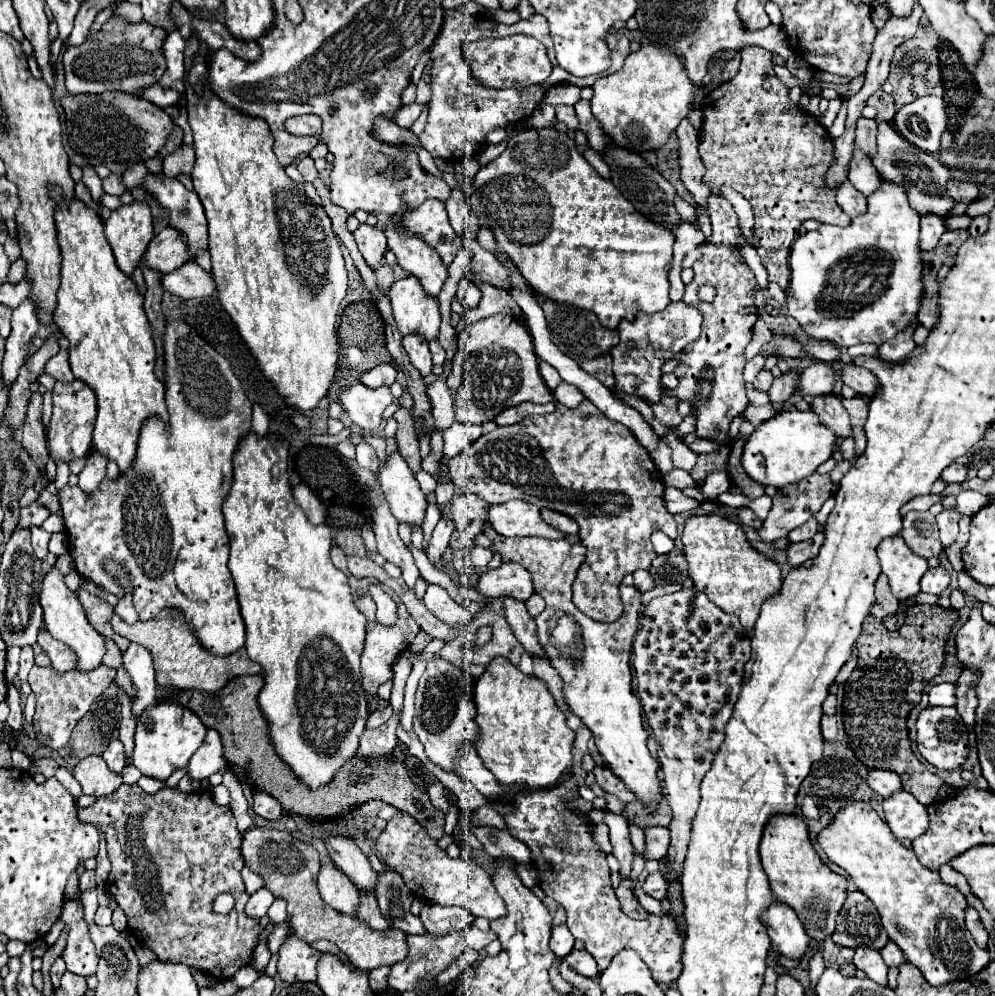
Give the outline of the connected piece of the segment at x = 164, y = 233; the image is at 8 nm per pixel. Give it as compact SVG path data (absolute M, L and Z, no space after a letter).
M172 227L162 229L148 245L142 265L148 269L154 269L158 273L170 273L178 267L182 267L188 261L186 243L182 241L180 233Z

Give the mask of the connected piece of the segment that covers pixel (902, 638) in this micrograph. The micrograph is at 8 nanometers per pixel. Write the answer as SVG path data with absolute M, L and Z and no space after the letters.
M912 605L906 621L896 631L886 631L880 619L868 617L856 641L858 665L844 685L844 727L850 747L858 759L870 769L890 769L902 777L904 791L912 793L922 805L936 801L944 781L930 773L912 753L906 717L912 705L920 701L924 685L940 673L944 661L944 645L958 613L940 605Z

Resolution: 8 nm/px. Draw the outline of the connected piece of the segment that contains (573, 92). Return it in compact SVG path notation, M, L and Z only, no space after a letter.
M570 83L554 85L552 89L548 89L544 101L550 103L550 105L554 105L554 107L556 105L576 105L580 101L580 89L572 87Z

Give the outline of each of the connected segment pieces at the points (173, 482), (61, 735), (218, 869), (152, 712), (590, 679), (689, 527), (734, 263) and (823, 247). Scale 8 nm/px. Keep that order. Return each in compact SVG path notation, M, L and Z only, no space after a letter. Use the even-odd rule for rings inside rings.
M172 321L166 325L166 335L164 335L164 357L166 357L166 403L168 403L168 413L170 413L170 425L166 427L158 417L152 417L152 419L146 419L142 431L140 431L140 439L138 439L138 453L136 453L136 461L132 465L132 469L128 469L126 473L118 475L118 479L104 479L100 489L96 491L96 495L92 497L86 497L80 487L64 487L62 493L60 493L60 507L64 511L64 523L70 531L70 537L68 537L68 549L70 549L70 555L74 557L74 565L76 565L76 571L86 577L86 579L92 579L96 585L102 585L106 591L114 593L116 597L122 597L126 593L126 589L104 569L104 561L116 561L122 565L130 585L132 585L132 601L134 601L134 607L140 615L142 621L148 621L152 619L154 615L158 615L162 609L166 607L176 607L184 613L186 617L186 623L190 627L190 631L194 633L194 637L200 641L200 645L212 653L212 655L230 655L230 653L236 653L238 649L244 647L244 641L246 641L246 627L244 627L244 621L242 621L242 615L240 615L240 607L238 607L238 599L236 599L236 589L234 589L234 581L232 581L232 575L230 575L230 569L228 569L228 533L224 529L224 515L222 515L222 503L224 503L224 497L228 497L228 489L232 485L232 459L234 459L234 453L236 449L240 447L240 441L250 433L250 419L252 419L252 403L248 401L238 377L234 375L230 363L226 361L226 357L222 357L220 353L216 353L198 333L194 333L190 327L186 327L184 323L180 321Z
M106 665L98 667L96 671L90 673L82 673L82 671L66 671L66 673L58 673L52 667L32 667L30 675L28 675L28 683L36 695L36 715L34 715L34 731L36 735L42 735L42 743L52 747L54 751L62 749L68 739L72 729L76 727L78 719L82 719L90 705L94 703L94 699L108 689L108 685L114 681L116 677L116 669L110 669Z
M122 785L116 793L98 799L92 807L78 807L78 819L82 823L96 825L104 833L112 863L112 871L106 881L108 893L112 893L118 907L128 917L128 931L142 945L152 949L158 959L186 963L214 975L216 979L228 979L252 961L252 951L262 927L256 919L246 917L244 913L244 905L250 895L246 893L240 877L244 867L240 855L242 837L236 831L236 819L230 807L216 805L210 791L186 795L178 789L164 787L158 793L148 795L138 785ZM220 893L232 893L236 899L236 905L228 915L216 915L212 911L212 901Z
M162 701L146 709L136 725L136 747L132 753L132 763L142 771L142 775L166 781L174 771L184 769L192 753L202 745L206 737L206 727L202 721L178 703Z
M504 537L494 541L492 549L502 553L502 561L516 561L524 565L532 575L534 591L546 601L546 609L536 617L538 641L544 645L550 665L564 681L564 703L592 731L598 753L612 773L624 781L640 803L644 803L646 811L656 811L660 801L666 799L666 793L658 777L660 763L646 747L648 733L642 727L642 705L632 693L630 673L630 651L638 633L638 613L642 607L640 591L636 587L620 585L624 613L614 623L598 623L580 613L580 609L572 603L572 583L586 553L582 543L570 545L566 539L550 541L538 537Z
M718 513L690 517L684 525L682 543L688 561L688 577L694 581L694 587L704 591L724 613L736 615L744 629L752 631L762 603L782 587L780 567L746 541L738 523L720 517Z
M710 195L708 199L710 207L710 221L712 221L712 237L706 239L706 243L712 243L716 247L714 253L704 253L700 261L694 263L694 279L692 283L686 285L684 301L688 305L694 305L700 309L704 315L702 323L702 333L692 345L684 349L684 361L682 365L674 371L678 377L678 387L676 389L666 389L668 395L688 401L692 405L692 413L696 415L696 435L710 439L718 443L720 447L728 445L728 425L730 421L742 413L748 407L748 397L746 397L746 387L742 379L742 369L746 365L744 359L744 349L748 341L752 339L752 327L758 319L754 307L754 295L752 291L758 287L754 281L754 273L740 265L736 255L730 251L736 247L742 239L738 237L738 219L732 209L732 205L722 197L722 195ZM708 283L716 289L716 299L712 303L706 303L698 299L698 289Z
M884 181L882 187L868 197L866 213L854 217L848 227L820 225L796 239L790 253L790 285L786 289L788 313L800 323L806 335L818 341L828 341L836 347L852 347L858 343L880 347L882 341L914 325L924 299L922 269L920 215L908 205L904 187Z

